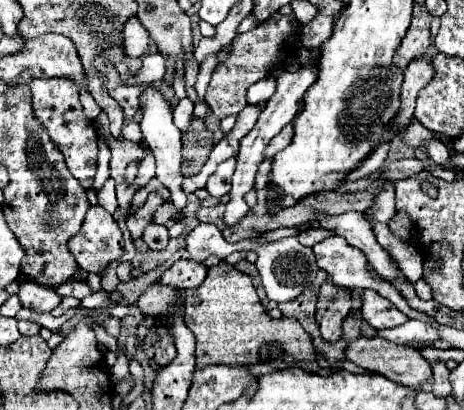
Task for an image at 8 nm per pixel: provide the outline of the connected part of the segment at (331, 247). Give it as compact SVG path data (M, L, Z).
M329 236L327 240L315 244L313 250L315 250L315 254L317 254L317 266L319 266L321 270L325 270L325 272L331 276L333 284L343 286L343 288L373 288L373 290L377 290L381 296L389 298L389 300L391 300L399 310L403 310L403 313L409 319L417 319L424 322L431 321L432 318L424 312L412 309L409 304L401 298L401 294L395 290L395 286L391 286L391 284L385 282L385 280L375 278L375 276L369 272L369 266L367 266L367 258L365 258L365 254L363 254L361 250L349 246L347 240L345 240L343 236Z

